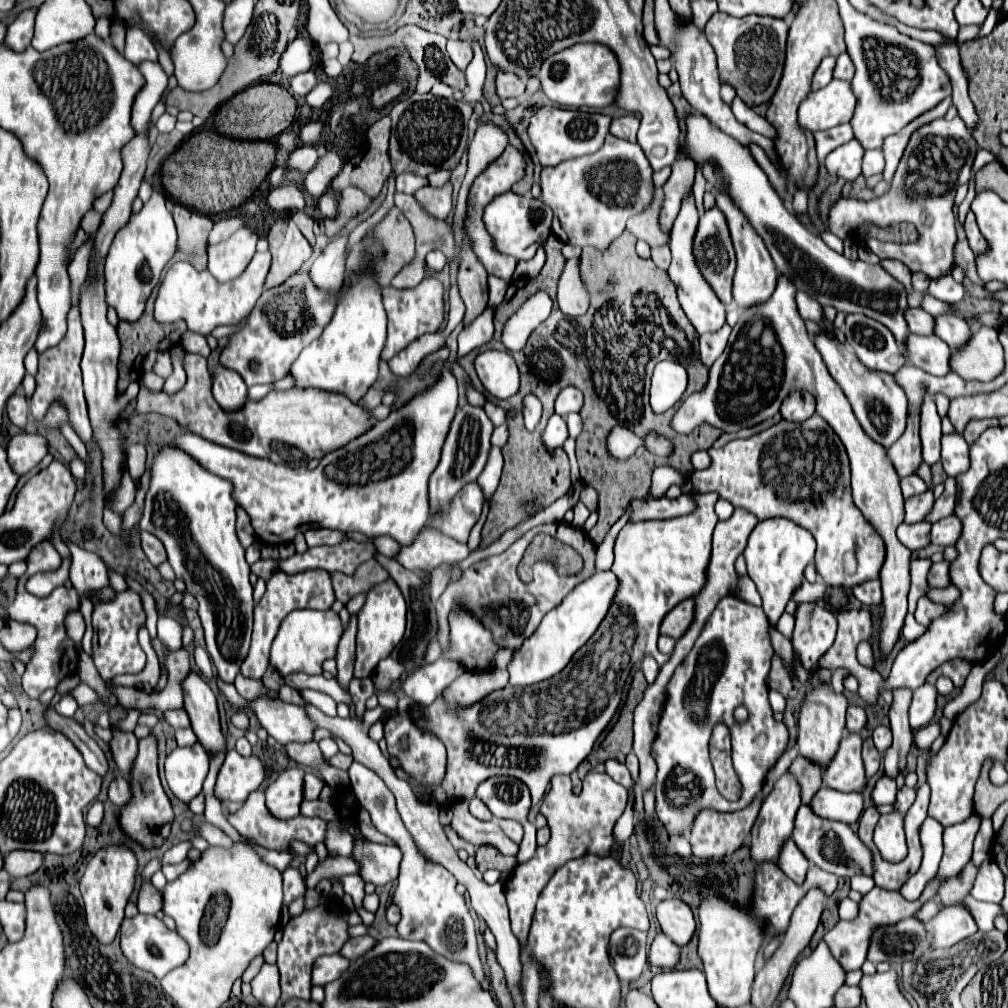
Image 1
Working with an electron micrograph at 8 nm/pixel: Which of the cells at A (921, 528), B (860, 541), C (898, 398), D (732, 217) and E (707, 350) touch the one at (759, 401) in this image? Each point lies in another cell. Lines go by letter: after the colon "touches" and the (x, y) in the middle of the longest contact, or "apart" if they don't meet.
A: touches (900, 541)
B: touches (851, 490)
C: touches (845, 396)
D: touches (766, 298)
E: touches (724, 348)

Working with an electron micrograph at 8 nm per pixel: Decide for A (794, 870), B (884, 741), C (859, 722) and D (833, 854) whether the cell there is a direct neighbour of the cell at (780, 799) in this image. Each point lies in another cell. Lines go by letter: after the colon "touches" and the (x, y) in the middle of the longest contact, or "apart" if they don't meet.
A: touches (781, 850)
B: apart
C: apart
D: touches (794, 821)

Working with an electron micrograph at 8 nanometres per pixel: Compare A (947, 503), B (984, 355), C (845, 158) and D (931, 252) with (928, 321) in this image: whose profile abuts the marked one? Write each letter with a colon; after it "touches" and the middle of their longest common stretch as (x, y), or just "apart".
A: apart
B: apart
C: apart
D: apart

